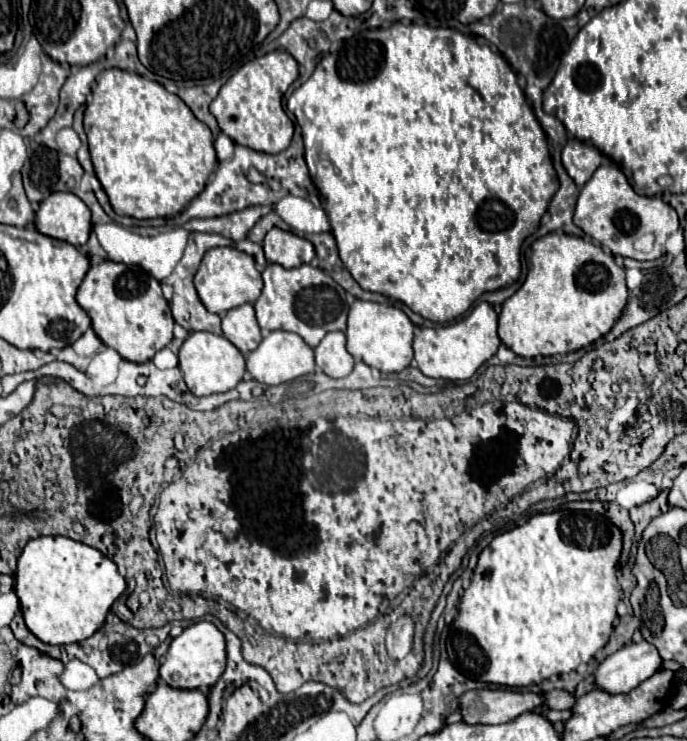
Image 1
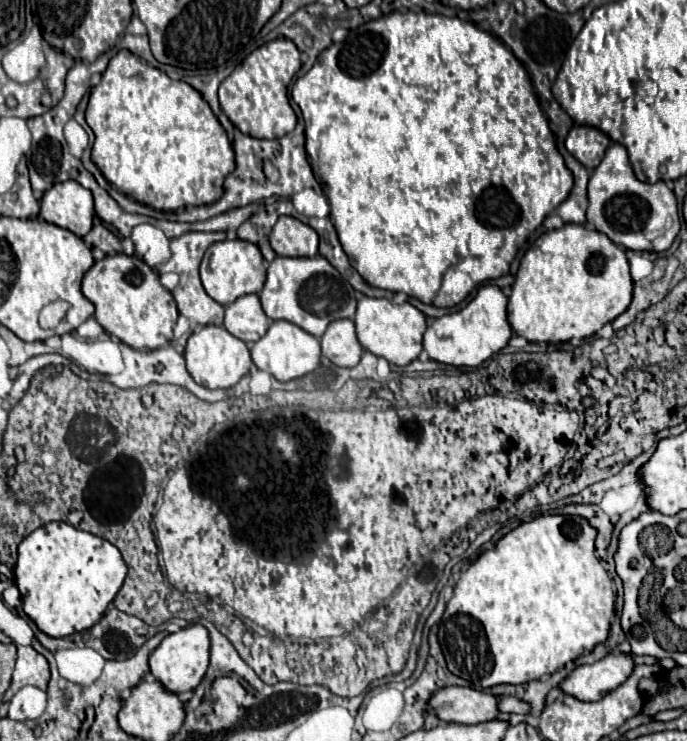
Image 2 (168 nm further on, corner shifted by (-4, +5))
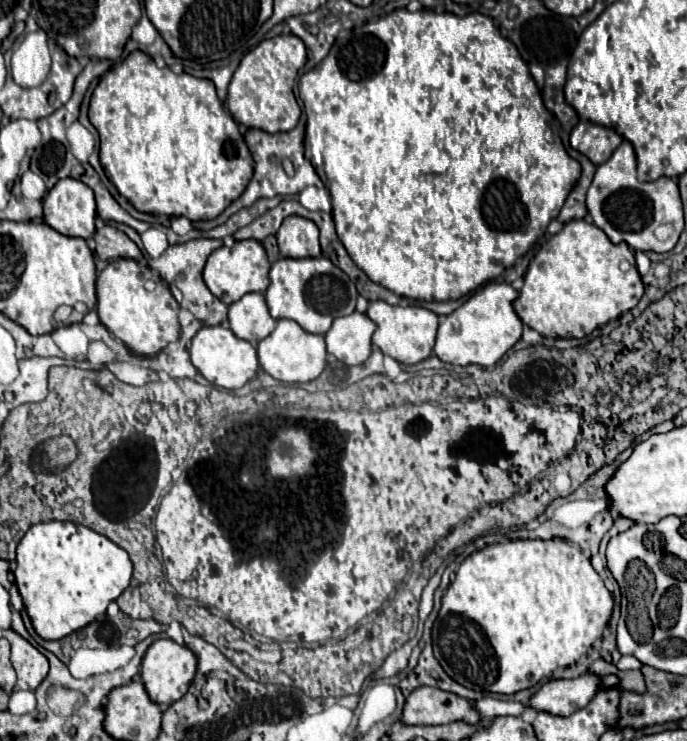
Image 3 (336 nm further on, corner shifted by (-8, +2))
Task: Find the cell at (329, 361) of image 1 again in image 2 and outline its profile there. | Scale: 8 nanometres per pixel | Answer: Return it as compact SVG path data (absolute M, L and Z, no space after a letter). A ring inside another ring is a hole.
M352 319L332 321L320 343L322 353L338 367L354 367L362 357L362 347L356 339L356 327Z

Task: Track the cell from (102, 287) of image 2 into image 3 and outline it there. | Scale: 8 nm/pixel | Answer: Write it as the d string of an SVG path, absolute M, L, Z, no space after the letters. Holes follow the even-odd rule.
M114 258L96 278L96 312L106 330L122 340L136 356L154 356L170 342L178 340L180 306L174 300L170 286L148 266L140 266L130 258ZM154 280L156 288L146 290L144 282Z

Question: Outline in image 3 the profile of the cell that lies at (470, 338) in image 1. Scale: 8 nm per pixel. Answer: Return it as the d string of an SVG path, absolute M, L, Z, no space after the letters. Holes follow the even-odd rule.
M490 282L470 296L458 310L442 318L438 328L438 338L434 354L454 366L494 366L522 336L522 320L516 316L512 302L518 298L518 292L506 282Z

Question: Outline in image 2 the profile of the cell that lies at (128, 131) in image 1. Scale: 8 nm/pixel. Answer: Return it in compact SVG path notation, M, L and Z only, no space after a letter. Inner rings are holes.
M126 49L110 59L108 69L102 73L102 81L92 87L86 123L96 137L92 161L100 167L104 177L116 185L120 193L158 211L212 205L220 201L224 195L224 179L236 169L232 143L200 91L184 81L170 79L164 71L148 65Z

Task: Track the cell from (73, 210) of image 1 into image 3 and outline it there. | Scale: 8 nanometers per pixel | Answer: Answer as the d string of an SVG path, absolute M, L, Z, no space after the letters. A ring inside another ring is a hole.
M74 178L58 180L42 198L44 222L64 236L92 238L96 226L96 202L94 192Z

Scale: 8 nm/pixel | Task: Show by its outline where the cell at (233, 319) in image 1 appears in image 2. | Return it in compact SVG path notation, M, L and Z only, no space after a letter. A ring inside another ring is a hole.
M244 295L226 307L224 327L248 345L258 341L268 331L268 325L258 295Z

